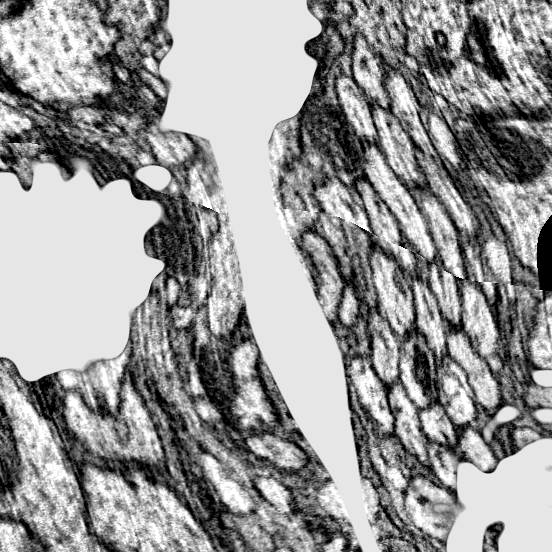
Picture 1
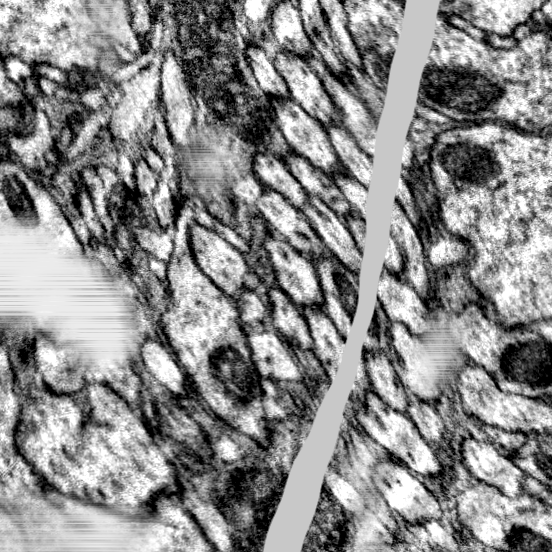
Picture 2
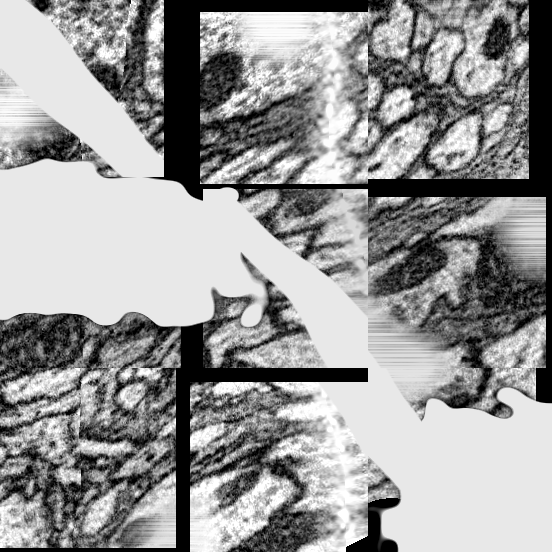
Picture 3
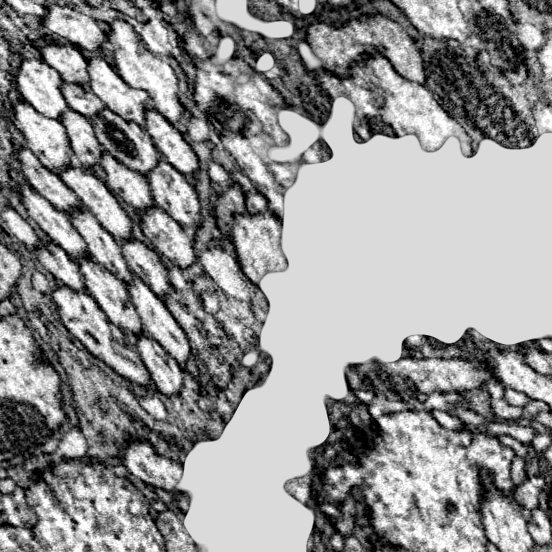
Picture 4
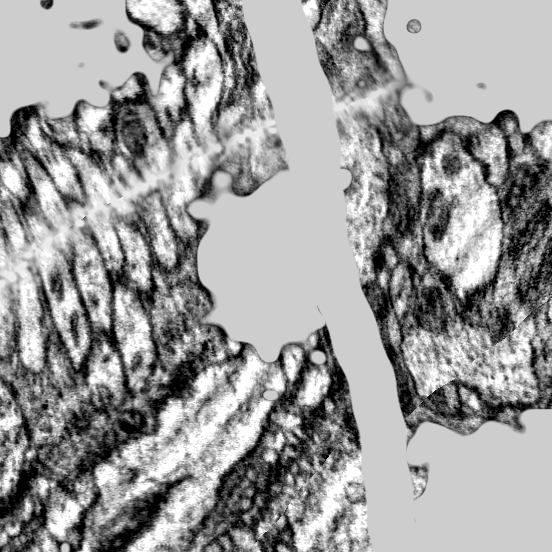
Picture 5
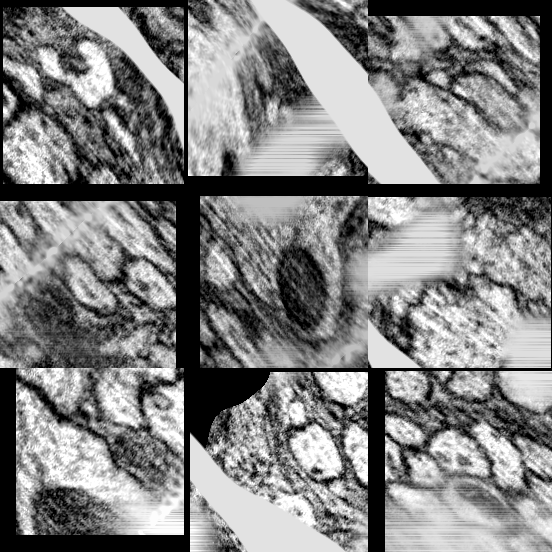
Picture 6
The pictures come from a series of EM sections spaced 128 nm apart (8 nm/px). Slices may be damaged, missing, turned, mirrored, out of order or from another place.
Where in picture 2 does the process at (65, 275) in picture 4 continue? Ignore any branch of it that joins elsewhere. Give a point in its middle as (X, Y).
(358, 120)

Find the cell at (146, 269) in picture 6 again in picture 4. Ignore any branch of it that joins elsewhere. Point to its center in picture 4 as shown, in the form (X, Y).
(164, 372)

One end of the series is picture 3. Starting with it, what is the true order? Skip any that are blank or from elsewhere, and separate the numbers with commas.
3, 2, 6, 1, 5, 4

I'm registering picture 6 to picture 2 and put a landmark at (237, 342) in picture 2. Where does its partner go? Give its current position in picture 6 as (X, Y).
(414, 84)

